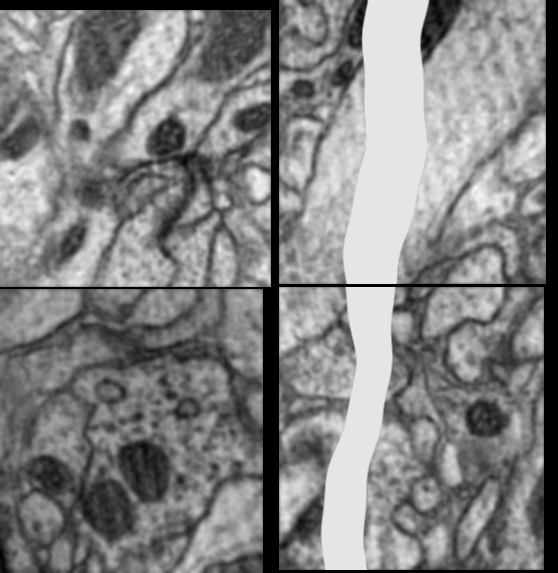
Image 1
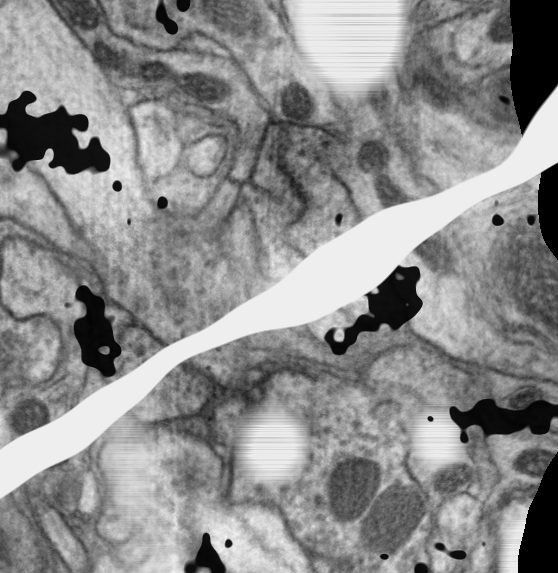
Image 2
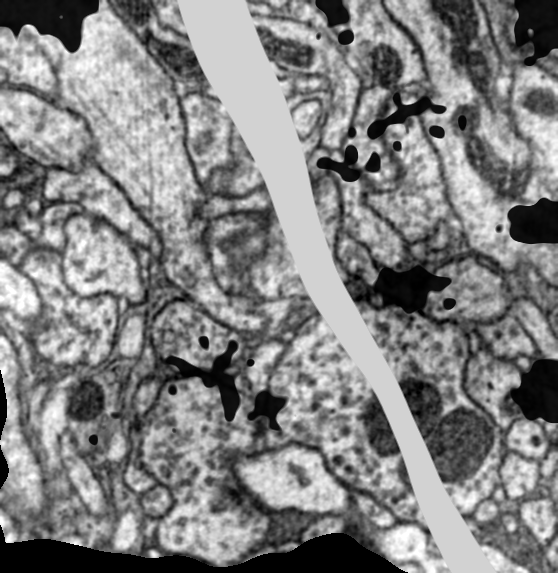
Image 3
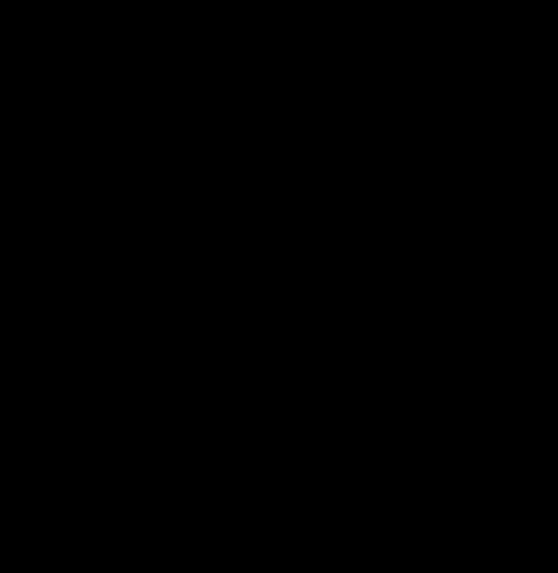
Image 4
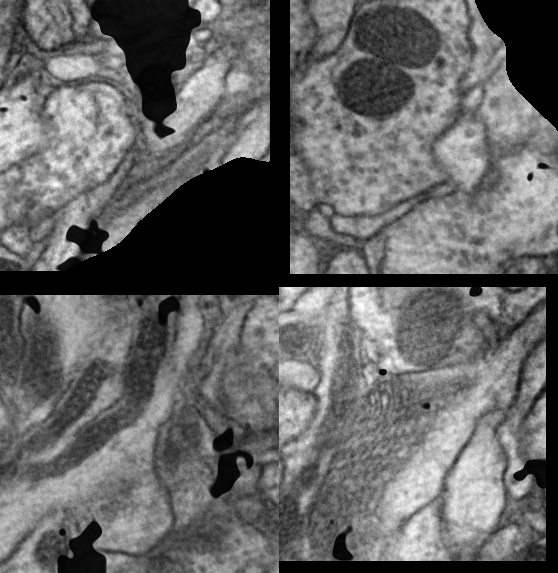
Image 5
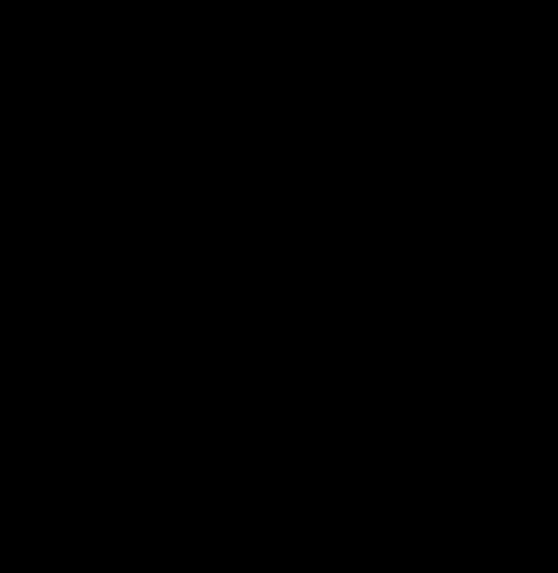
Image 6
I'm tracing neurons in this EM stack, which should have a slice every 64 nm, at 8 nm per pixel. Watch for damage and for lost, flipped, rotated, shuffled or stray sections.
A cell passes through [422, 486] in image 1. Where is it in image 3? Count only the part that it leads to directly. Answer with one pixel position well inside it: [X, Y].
[136, 477]

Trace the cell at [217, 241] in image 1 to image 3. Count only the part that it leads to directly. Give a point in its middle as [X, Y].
[281, 276]

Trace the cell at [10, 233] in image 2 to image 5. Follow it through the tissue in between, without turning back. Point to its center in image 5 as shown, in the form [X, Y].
[0, 189]

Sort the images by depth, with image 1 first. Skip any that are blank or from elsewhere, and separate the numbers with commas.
1, 2, 3, 5

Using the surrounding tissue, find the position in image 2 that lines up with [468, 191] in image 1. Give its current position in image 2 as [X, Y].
[37, 179]

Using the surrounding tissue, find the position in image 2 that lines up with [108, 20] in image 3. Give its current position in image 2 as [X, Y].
[51, 25]

